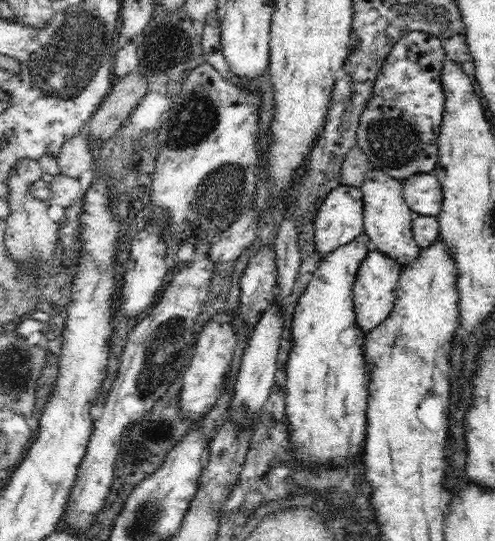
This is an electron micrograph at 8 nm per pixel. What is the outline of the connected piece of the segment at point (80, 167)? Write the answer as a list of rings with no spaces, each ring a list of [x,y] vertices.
[[[83,130],[78,136],[66,140],[57,154],[59,172],[78,179],[87,170],[92,169],[95,160],[96,147],[89,141],[89,136]]]

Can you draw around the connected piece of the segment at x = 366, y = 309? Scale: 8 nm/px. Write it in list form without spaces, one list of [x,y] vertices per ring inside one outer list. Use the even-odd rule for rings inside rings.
[[[371,247],[360,263],[354,284],[354,308],[356,311],[356,323],[364,334],[376,328],[393,309],[396,298],[396,287],[402,265],[398,259],[392,258],[382,251]]]

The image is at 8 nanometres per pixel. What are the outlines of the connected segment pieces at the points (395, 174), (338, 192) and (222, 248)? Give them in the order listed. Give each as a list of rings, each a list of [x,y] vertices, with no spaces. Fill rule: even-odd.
[[[422,31],[403,34],[402,38],[393,44],[374,85],[374,97],[360,115],[360,124],[356,130],[357,145],[364,151],[374,168],[380,169],[392,178],[404,180],[418,173],[432,173],[435,170],[439,155],[440,124],[446,102],[440,79],[445,58],[442,40],[434,34]]]
[[[340,183],[324,197],[315,218],[314,242],[322,256],[352,242],[364,232],[364,202],[361,188]]]
[[[254,208],[238,215],[230,228],[220,234],[220,238],[209,244],[208,255],[210,261],[236,260],[244,248],[254,243],[258,236],[260,217]]]

